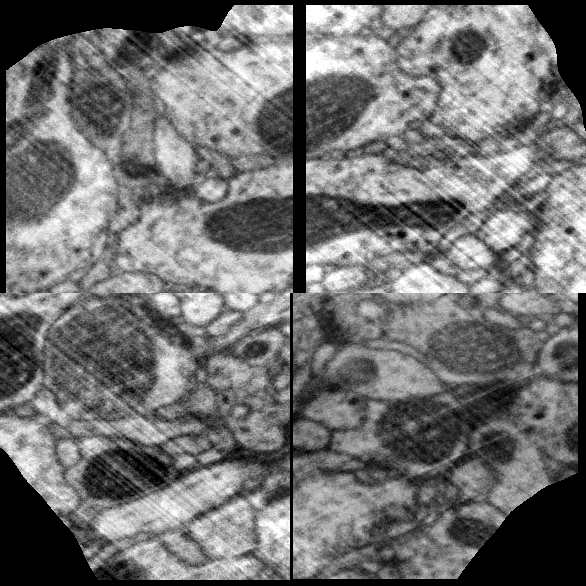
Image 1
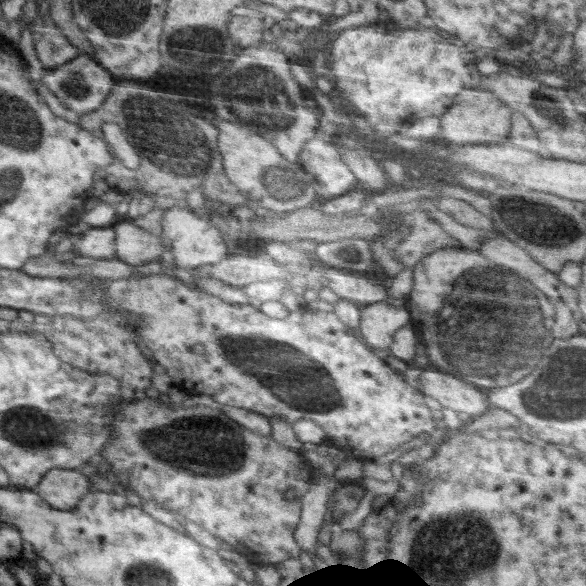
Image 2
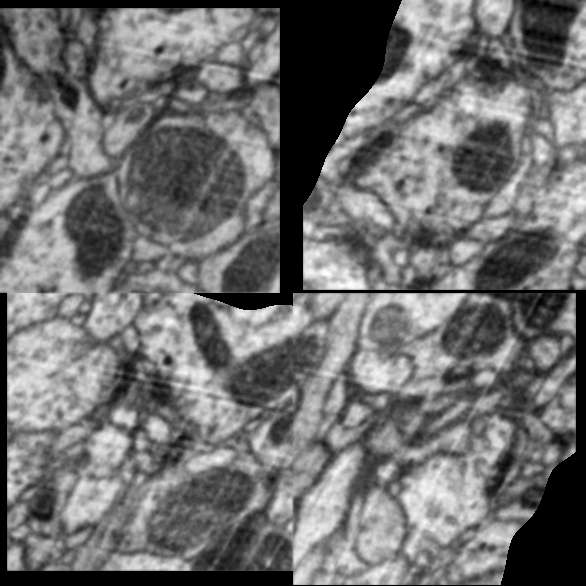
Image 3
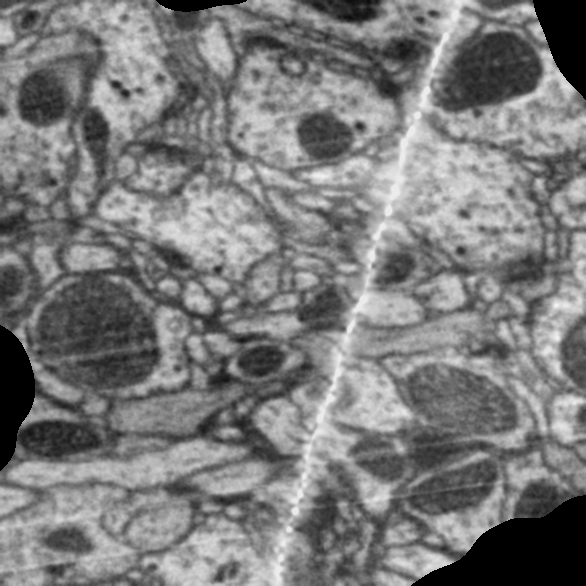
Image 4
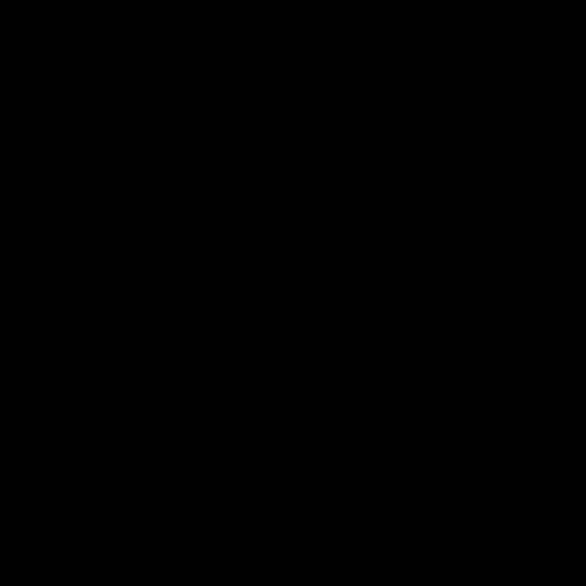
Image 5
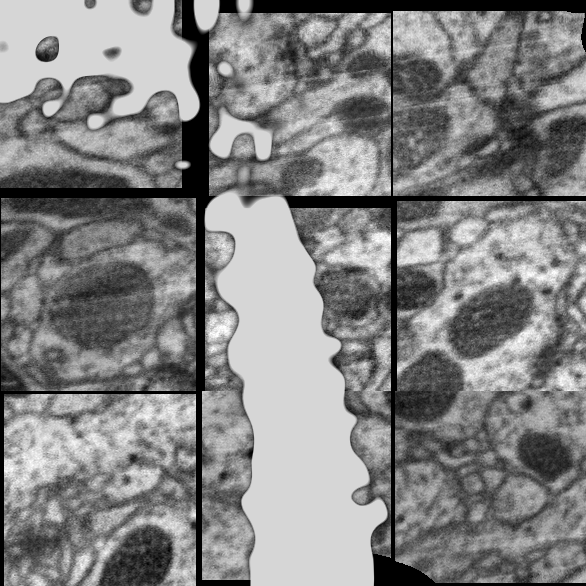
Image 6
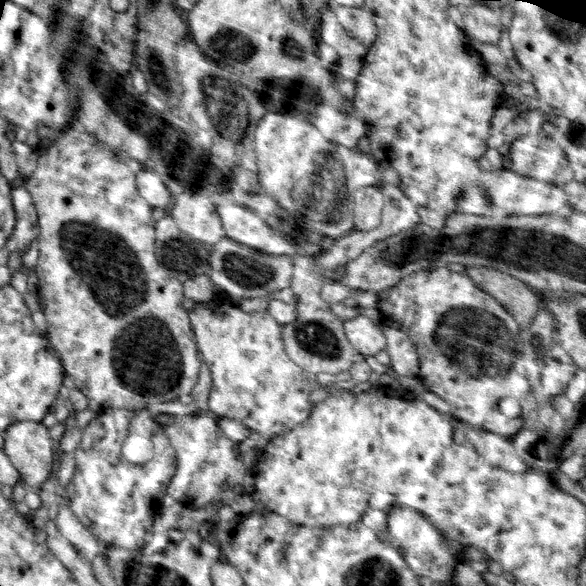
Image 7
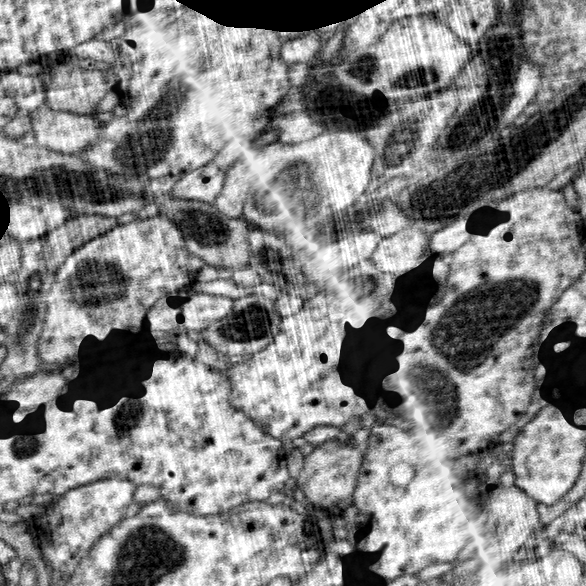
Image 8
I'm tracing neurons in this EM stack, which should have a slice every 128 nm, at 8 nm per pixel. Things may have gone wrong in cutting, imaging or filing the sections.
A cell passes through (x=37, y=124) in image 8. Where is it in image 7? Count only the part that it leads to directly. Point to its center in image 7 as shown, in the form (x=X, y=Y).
(x=513, y=195)

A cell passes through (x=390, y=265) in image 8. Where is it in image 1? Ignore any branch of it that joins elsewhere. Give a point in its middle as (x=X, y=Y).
(x=468, y=252)

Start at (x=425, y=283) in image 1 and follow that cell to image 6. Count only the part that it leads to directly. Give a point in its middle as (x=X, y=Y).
(x=372, y=252)

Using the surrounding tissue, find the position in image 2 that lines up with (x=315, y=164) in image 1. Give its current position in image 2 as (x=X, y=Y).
(x=215, y=401)

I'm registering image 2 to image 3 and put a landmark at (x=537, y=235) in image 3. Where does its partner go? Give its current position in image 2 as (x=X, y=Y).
(x=264, y=367)

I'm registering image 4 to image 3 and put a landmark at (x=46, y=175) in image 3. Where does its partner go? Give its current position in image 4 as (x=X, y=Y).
(x=14, y=220)

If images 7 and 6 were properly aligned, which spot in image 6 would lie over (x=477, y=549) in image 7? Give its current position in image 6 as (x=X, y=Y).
(x=54, y=500)

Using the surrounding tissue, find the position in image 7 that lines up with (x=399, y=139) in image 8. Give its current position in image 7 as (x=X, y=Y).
(x=232, y=112)

